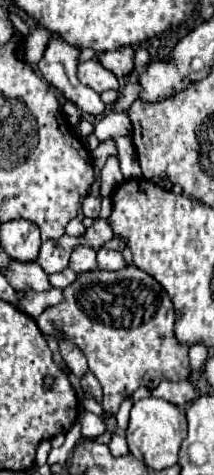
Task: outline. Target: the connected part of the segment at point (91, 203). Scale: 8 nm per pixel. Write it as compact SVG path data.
M87 195L87 197L83 199L83 207L81 207L81 211L83 211L85 217L97 219L97 217L99 217L99 197Z

